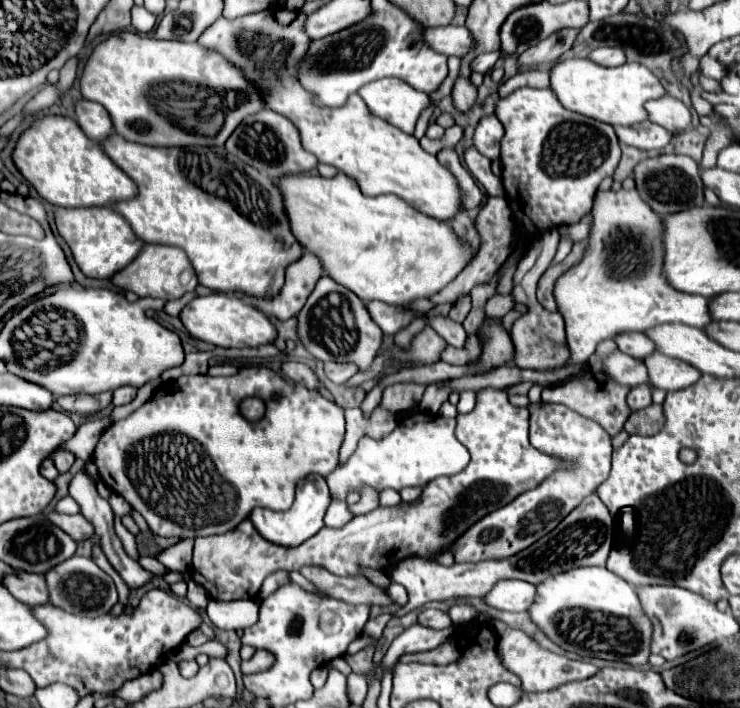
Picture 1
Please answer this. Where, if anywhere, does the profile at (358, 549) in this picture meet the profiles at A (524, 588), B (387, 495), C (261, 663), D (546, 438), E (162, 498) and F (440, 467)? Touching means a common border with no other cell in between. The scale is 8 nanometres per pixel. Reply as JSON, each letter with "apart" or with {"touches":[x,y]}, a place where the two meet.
{"A":"apart","B":{"touches":[390,505]},"C":"apart","D":{"touches":[506,504]},"E":{"touches":[222,533]},"F":{"touches":[467,451]}}

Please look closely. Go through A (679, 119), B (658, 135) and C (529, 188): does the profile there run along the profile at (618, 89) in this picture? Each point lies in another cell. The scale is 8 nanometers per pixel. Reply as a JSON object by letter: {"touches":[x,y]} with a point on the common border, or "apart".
{"A":{"touches":[647,101]},"B":{"touches":[631,125]},"C":{"touches":[576,111]}}

